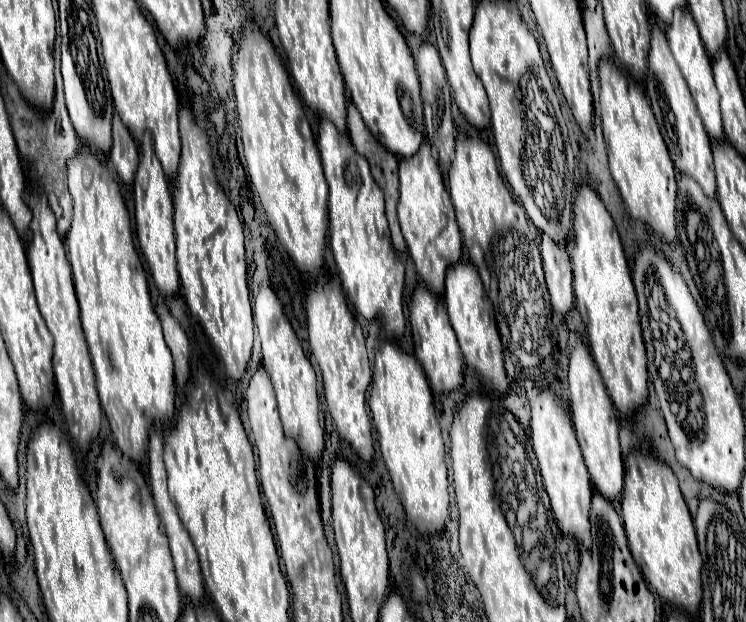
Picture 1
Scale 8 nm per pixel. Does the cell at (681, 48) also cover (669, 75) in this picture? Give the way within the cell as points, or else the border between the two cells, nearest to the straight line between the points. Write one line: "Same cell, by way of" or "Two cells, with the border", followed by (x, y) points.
Two cells, with the border (665, 28), (673, 59), (676, 59), (677, 67), (680, 67), (681, 75), (684, 75), (685, 83), (688, 83), (691, 93)

